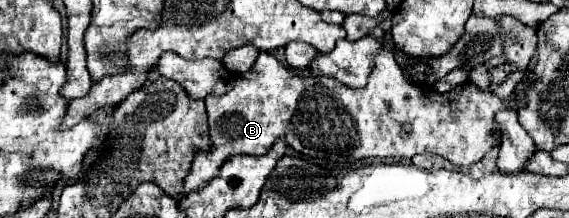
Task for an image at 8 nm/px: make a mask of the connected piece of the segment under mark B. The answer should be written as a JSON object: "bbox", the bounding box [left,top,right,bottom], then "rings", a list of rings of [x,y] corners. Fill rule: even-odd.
{"bbox":[178,16,506,202],"rings":[[[392,16],[384,18],[368,34],[374,40],[382,40],[382,44],[386,44],[388,40],[388,48],[382,48],[382,52],[374,56],[374,68],[364,88],[346,88],[346,84],[340,84],[338,80],[328,78],[328,76],[292,74],[272,54],[260,52],[254,66],[236,78],[234,88],[230,92],[222,96],[206,96],[212,146],[208,152],[198,152],[198,156],[194,158],[194,164],[184,180],[184,188],[182,188],[182,194],[178,196],[178,202],[186,198],[188,192],[196,192],[204,188],[214,176],[218,176],[218,170],[230,156],[266,154],[268,148],[278,138],[284,138],[288,146],[292,146],[304,156],[330,158],[332,162],[354,162],[354,160],[376,158],[376,156],[410,160],[416,154],[438,154],[456,166],[470,166],[478,162],[496,144],[496,140],[490,136],[490,130],[498,130],[494,122],[494,114],[506,108],[506,104],[494,94],[490,94],[490,90],[482,92],[474,84],[462,84],[446,94],[440,94],[436,90],[420,88],[408,82],[394,60],[394,52],[392,52],[394,42],[390,36],[390,28],[392,28]]]}

